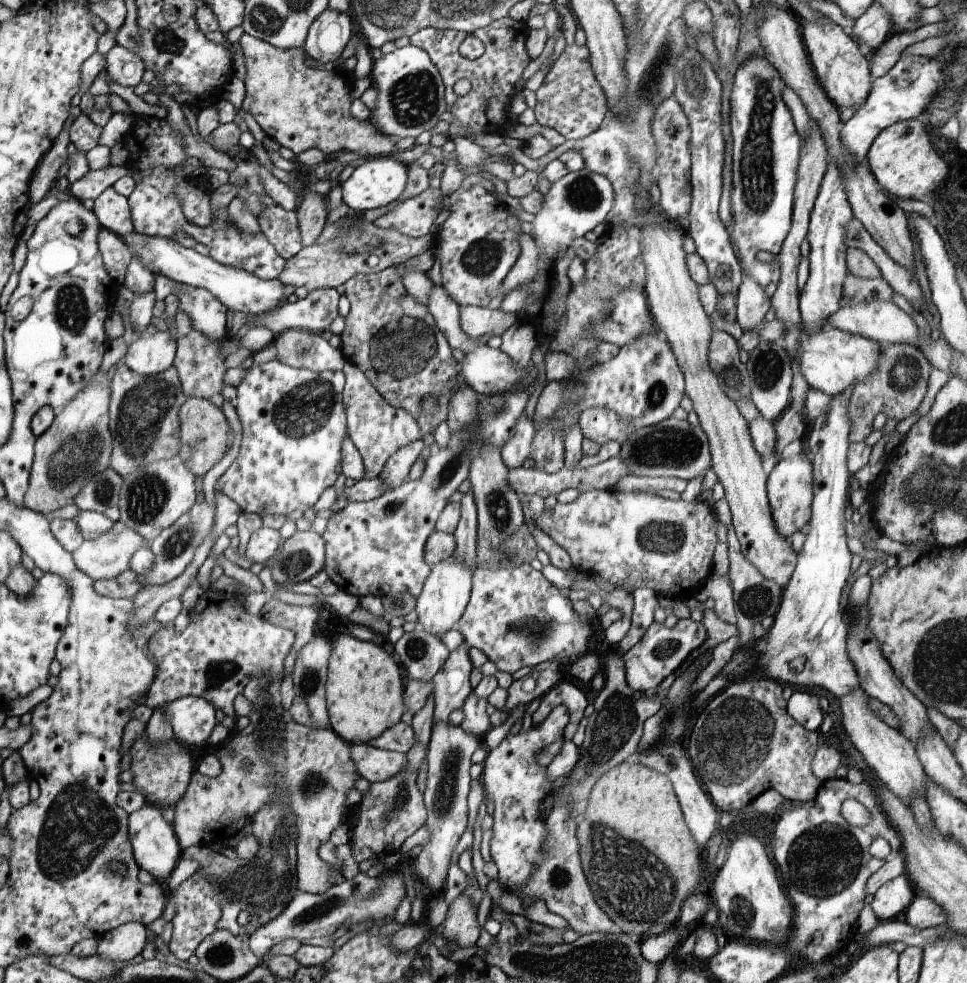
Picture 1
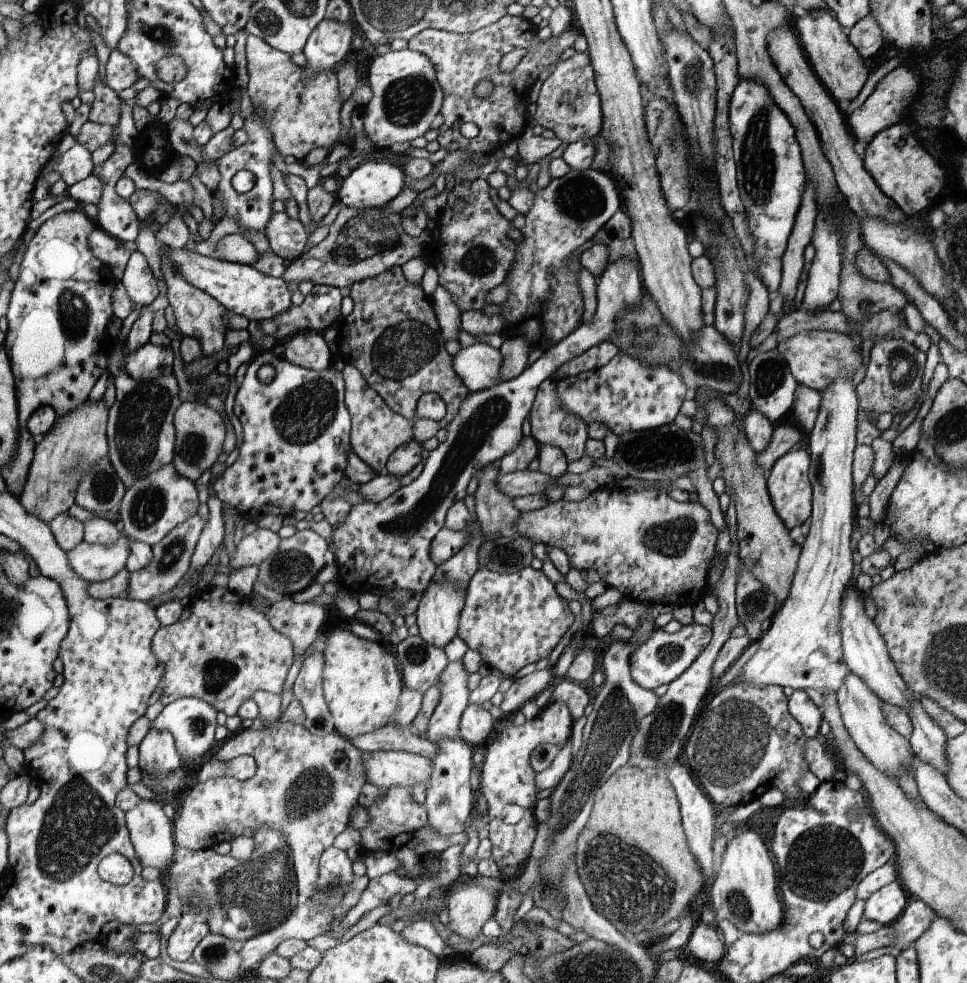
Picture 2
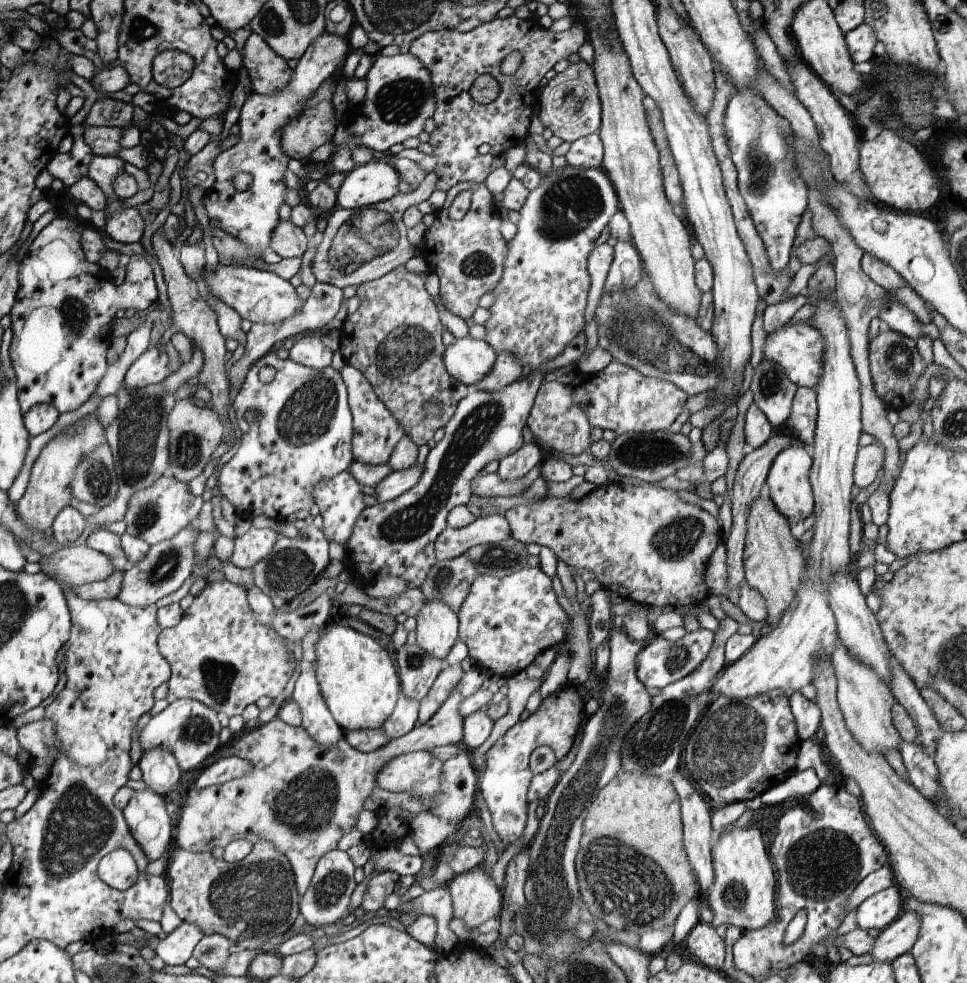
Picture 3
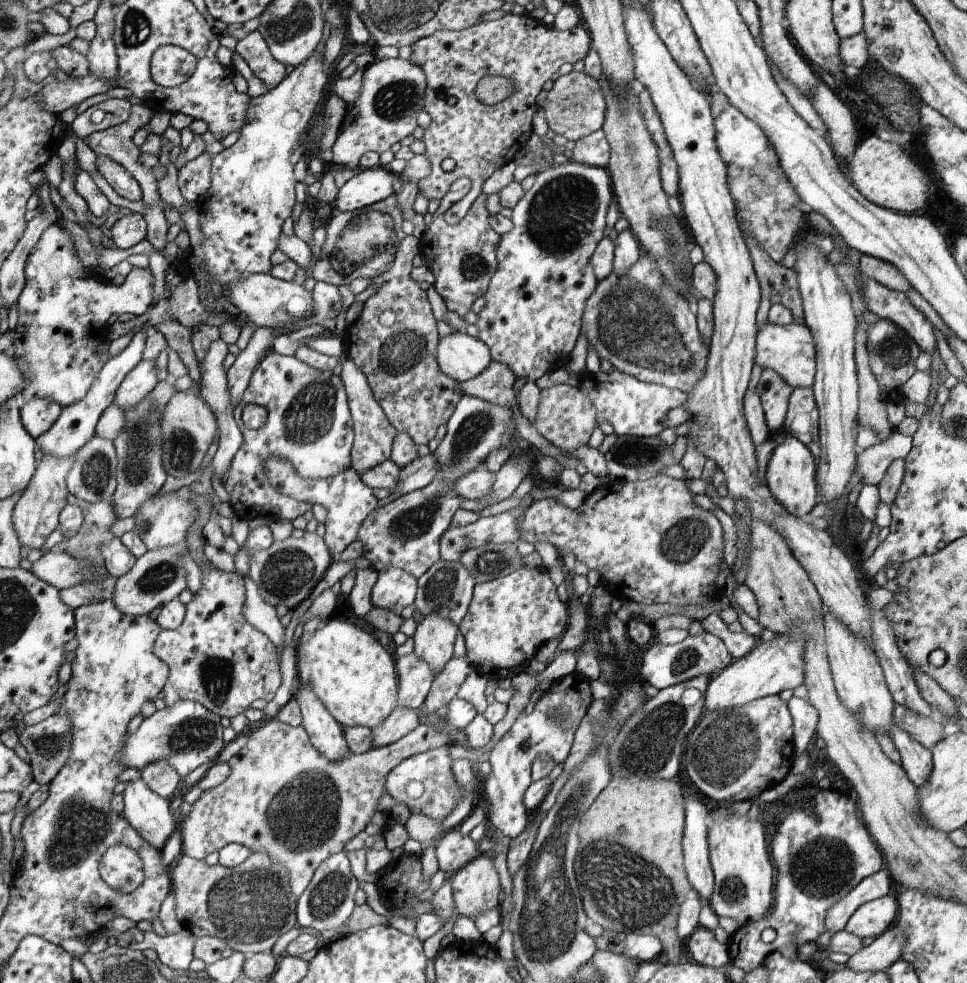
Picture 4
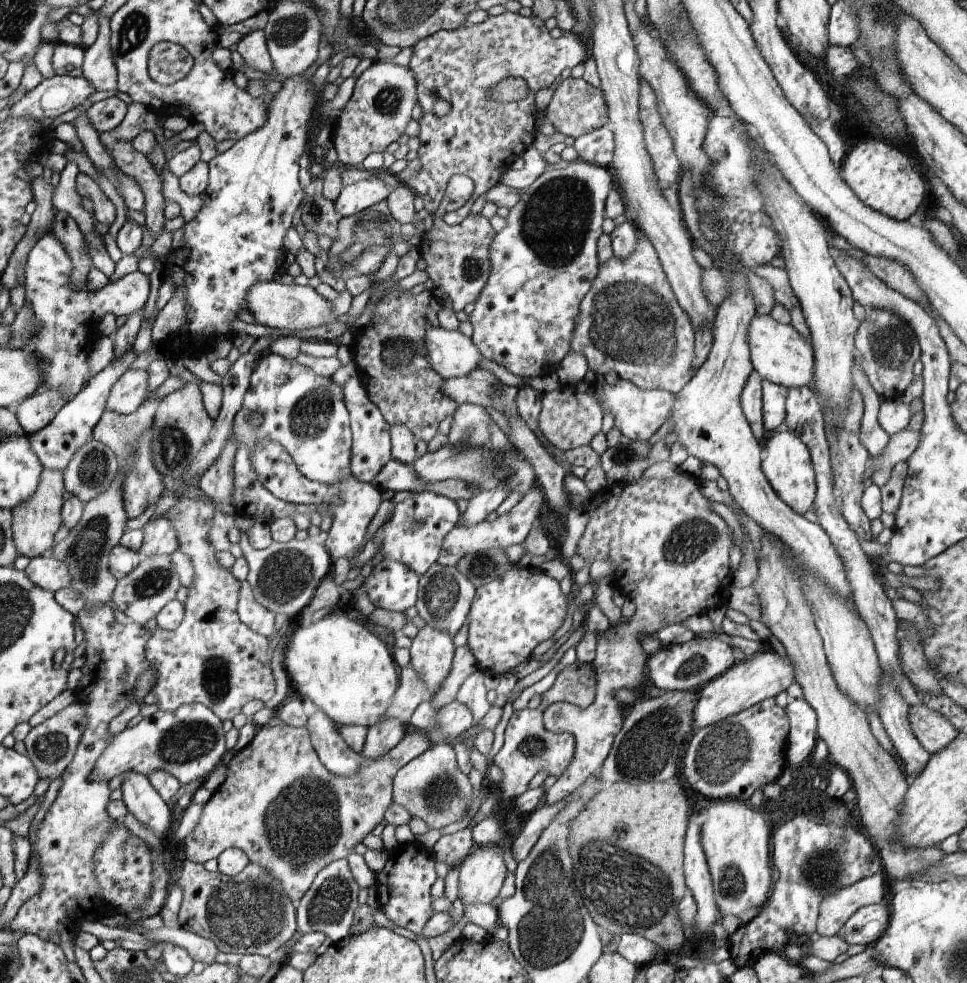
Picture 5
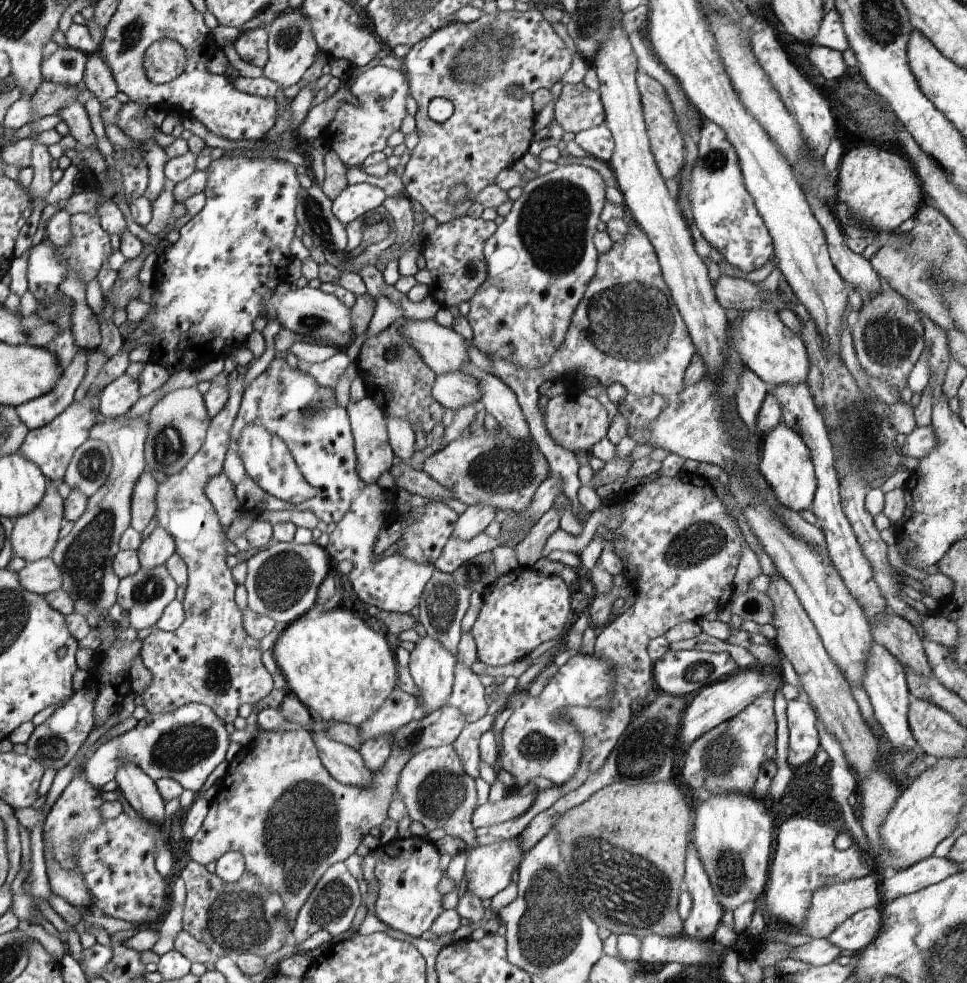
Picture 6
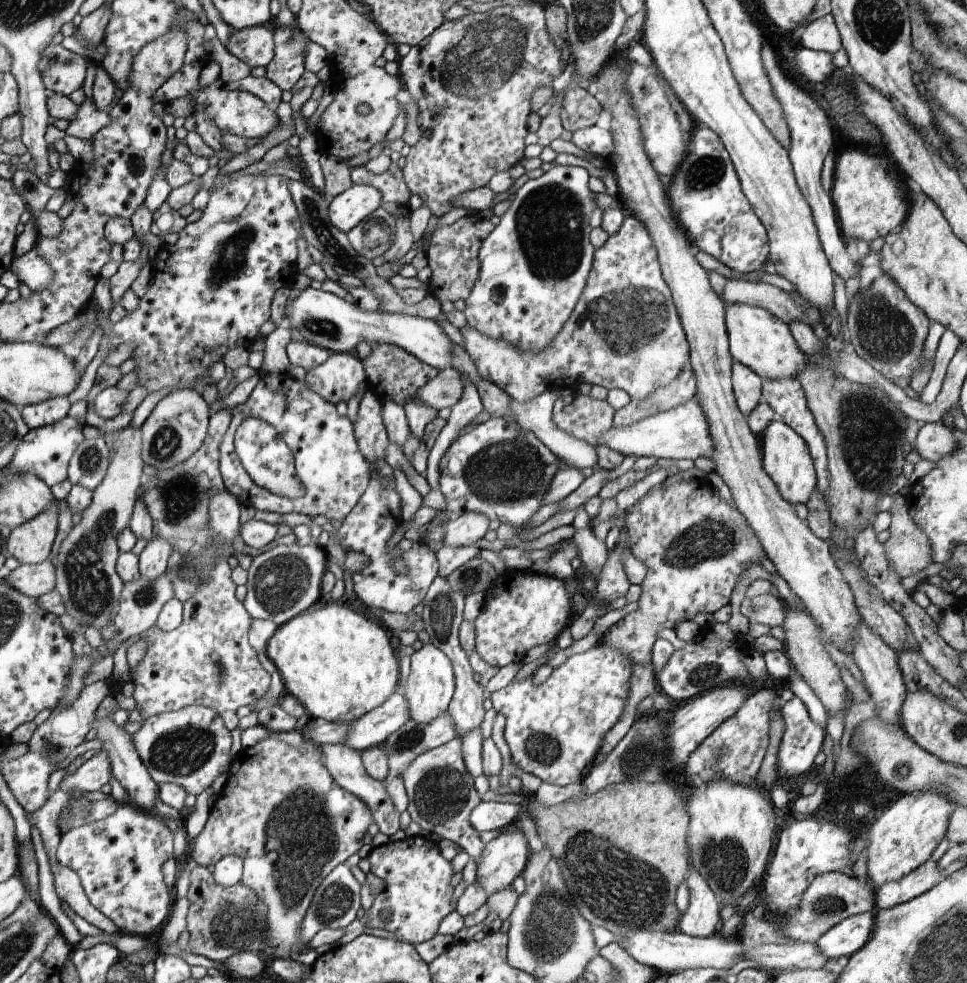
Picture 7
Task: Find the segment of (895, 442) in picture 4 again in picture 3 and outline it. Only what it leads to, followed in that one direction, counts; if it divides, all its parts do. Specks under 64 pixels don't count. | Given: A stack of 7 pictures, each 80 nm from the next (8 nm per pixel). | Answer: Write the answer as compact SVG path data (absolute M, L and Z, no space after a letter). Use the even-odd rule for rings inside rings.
M878 443L859 447L853 470L856 490L866 488L874 481L882 462L885 462L885 449Z

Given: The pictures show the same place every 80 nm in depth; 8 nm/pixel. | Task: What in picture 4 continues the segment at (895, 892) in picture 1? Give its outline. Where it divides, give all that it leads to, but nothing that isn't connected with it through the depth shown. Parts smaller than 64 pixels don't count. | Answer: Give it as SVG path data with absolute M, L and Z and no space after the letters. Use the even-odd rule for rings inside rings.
M886 895L862 904L848 919L844 930L863 938L876 938L897 920L898 897Z

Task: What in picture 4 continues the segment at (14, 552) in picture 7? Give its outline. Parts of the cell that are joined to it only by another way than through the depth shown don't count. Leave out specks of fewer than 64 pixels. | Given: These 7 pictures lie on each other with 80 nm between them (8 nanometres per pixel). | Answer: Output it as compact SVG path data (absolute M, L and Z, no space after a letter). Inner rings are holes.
M72 453L70 457L44 455L37 462L33 477L13 508L13 525L22 546L40 549L48 534L59 527L59 514L63 512L62 508L66 506L68 498L66 474L71 472L75 460L76 454Z

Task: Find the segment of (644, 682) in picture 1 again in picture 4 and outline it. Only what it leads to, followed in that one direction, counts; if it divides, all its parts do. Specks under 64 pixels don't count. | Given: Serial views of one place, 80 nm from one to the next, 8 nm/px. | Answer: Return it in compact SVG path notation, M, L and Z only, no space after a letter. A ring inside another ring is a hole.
M704 631L700 635L688 635L682 642L673 645L655 641L642 656L640 676L658 690L667 689L669 686L687 681L702 673L717 674L733 661L723 640Z

